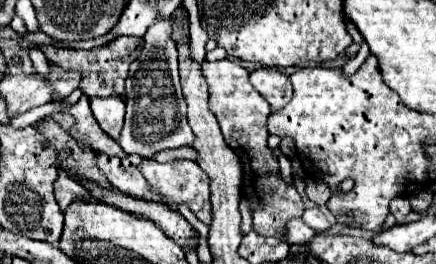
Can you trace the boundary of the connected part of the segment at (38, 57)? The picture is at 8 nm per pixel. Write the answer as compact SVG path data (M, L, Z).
M36 49L30 51L30 59L32 59L34 67L36 67L36 73L40 73L42 77L48 75L48 59L40 51L36 51Z

